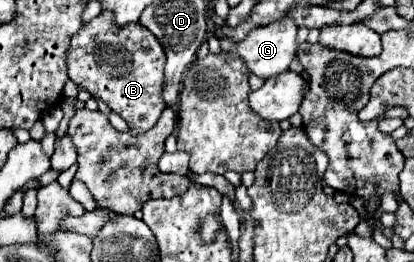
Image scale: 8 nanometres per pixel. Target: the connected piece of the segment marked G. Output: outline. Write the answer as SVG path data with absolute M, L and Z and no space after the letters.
M284 17L270 25L256 27L228 53L244 59L254 75L268 79L288 71L296 53L296 33L298 27L294 21Z

